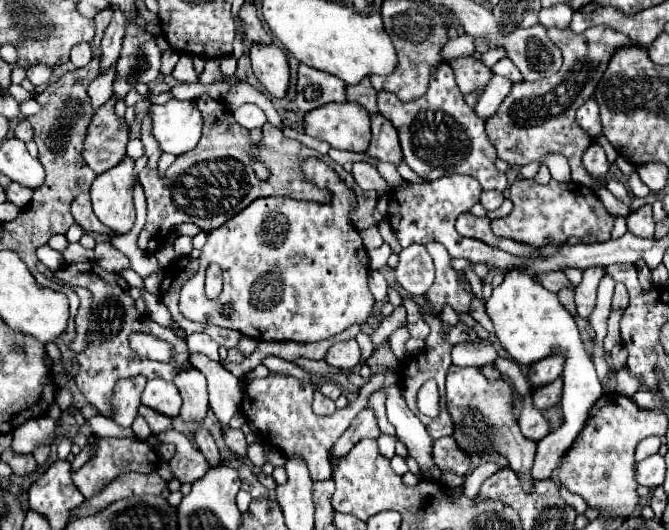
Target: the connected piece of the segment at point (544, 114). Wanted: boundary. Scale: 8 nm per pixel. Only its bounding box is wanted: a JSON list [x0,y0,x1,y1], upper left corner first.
[486,27,638,189]

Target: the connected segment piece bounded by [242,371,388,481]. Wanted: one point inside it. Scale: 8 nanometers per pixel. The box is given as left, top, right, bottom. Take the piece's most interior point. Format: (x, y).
(280, 408)

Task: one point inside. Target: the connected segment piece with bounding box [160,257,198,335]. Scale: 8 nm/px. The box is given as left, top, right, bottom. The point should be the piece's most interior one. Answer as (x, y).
(177, 273)

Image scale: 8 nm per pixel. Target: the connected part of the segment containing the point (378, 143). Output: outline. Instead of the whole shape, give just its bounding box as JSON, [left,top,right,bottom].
[368,113,402,167]

